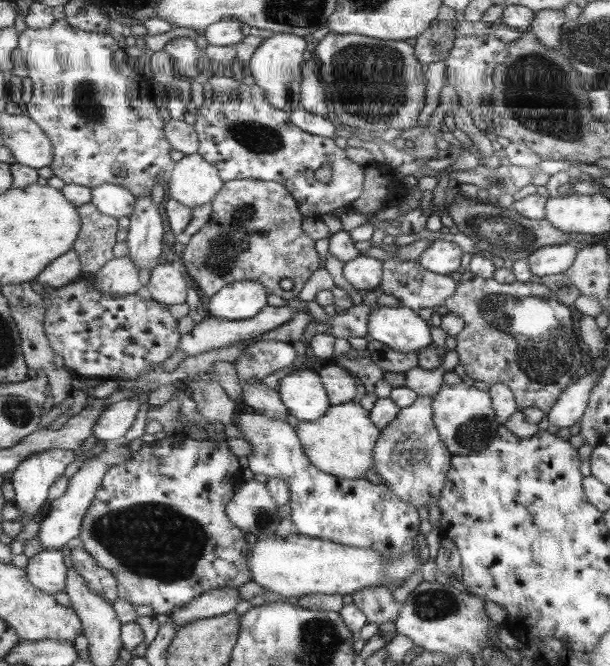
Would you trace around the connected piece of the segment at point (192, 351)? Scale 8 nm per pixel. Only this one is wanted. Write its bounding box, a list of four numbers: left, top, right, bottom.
[179,305,296,358]

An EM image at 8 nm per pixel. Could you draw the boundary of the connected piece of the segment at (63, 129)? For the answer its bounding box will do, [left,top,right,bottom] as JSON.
[19,18,175,197]

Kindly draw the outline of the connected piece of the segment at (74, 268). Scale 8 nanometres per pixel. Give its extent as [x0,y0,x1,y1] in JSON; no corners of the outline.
[36,248,83,289]

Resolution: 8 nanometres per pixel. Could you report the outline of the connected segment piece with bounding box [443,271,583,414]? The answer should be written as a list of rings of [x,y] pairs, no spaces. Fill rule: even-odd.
[[[463,271],[461,278],[457,280],[457,288],[451,297],[443,302],[449,313],[456,314],[464,322],[463,328],[454,336],[456,339],[455,351],[458,360],[465,369],[465,375],[473,381],[483,382],[491,387],[495,384],[505,384],[515,400],[516,411],[522,412],[529,406],[540,409],[543,414],[558,401],[557,396],[562,395],[567,384],[571,382],[571,376],[575,376],[577,366],[581,367],[583,360],[569,360],[573,356],[573,350],[581,352],[577,344],[575,332],[571,334],[571,312],[567,306],[559,304],[557,300],[541,300],[541,298],[517,298],[497,292],[485,292],[487,286],[493,288],[492,278],[479,278],[472,272]],[[561,344],[567,344],[567,356],[561,354]]]

